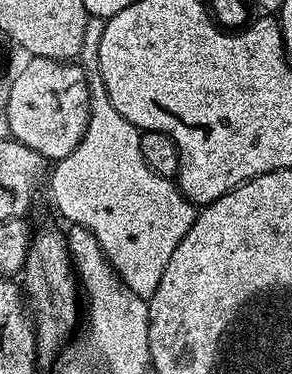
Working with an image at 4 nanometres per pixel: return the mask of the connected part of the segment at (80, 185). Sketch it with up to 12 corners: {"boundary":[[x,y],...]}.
{"boundary":[[82,69],[89,122],[50,169],[68,225],[150,301],[197,208]]}

